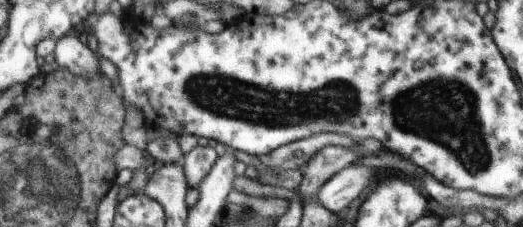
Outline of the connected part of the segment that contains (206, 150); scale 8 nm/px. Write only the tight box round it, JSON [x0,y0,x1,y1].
[184,145,217,189]

